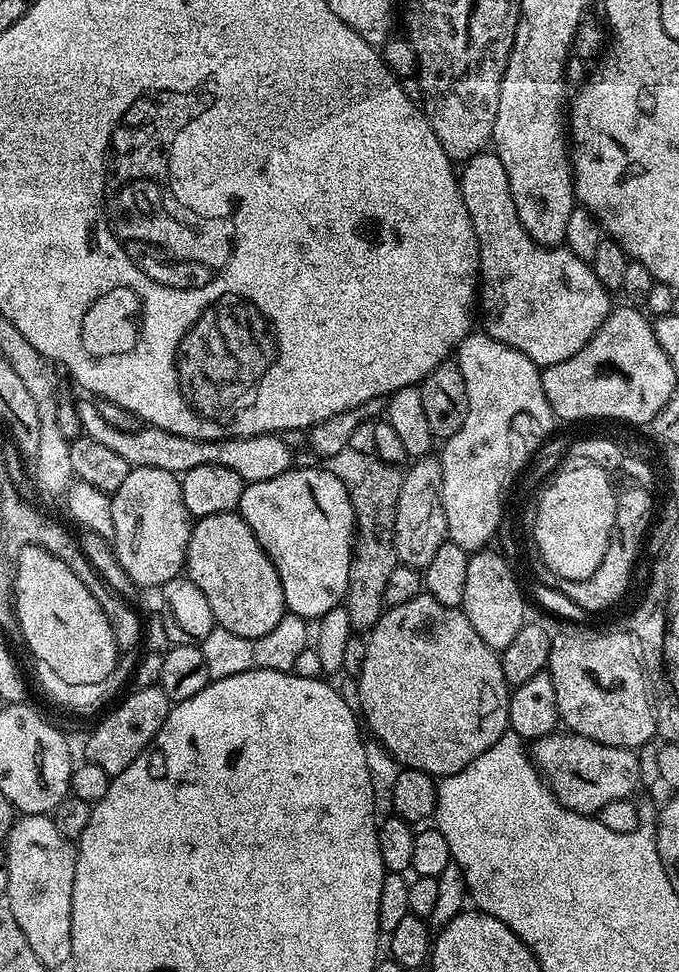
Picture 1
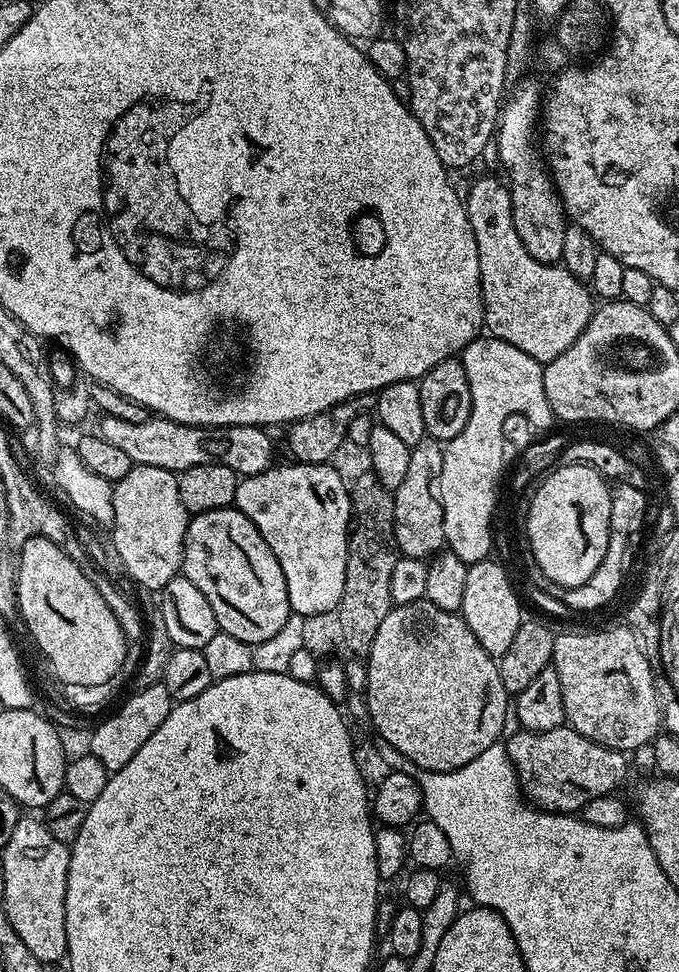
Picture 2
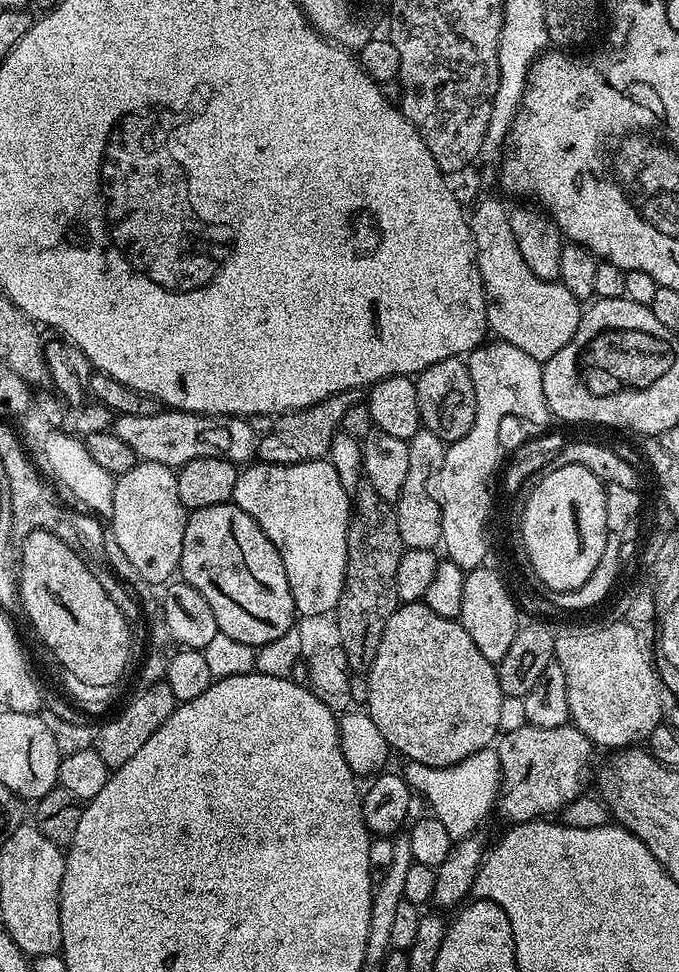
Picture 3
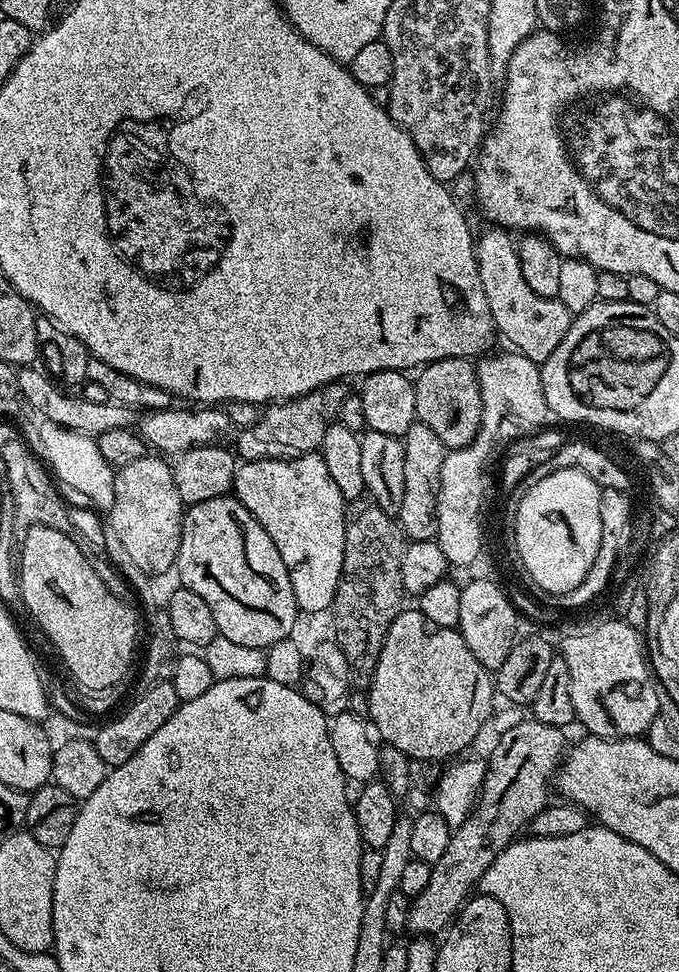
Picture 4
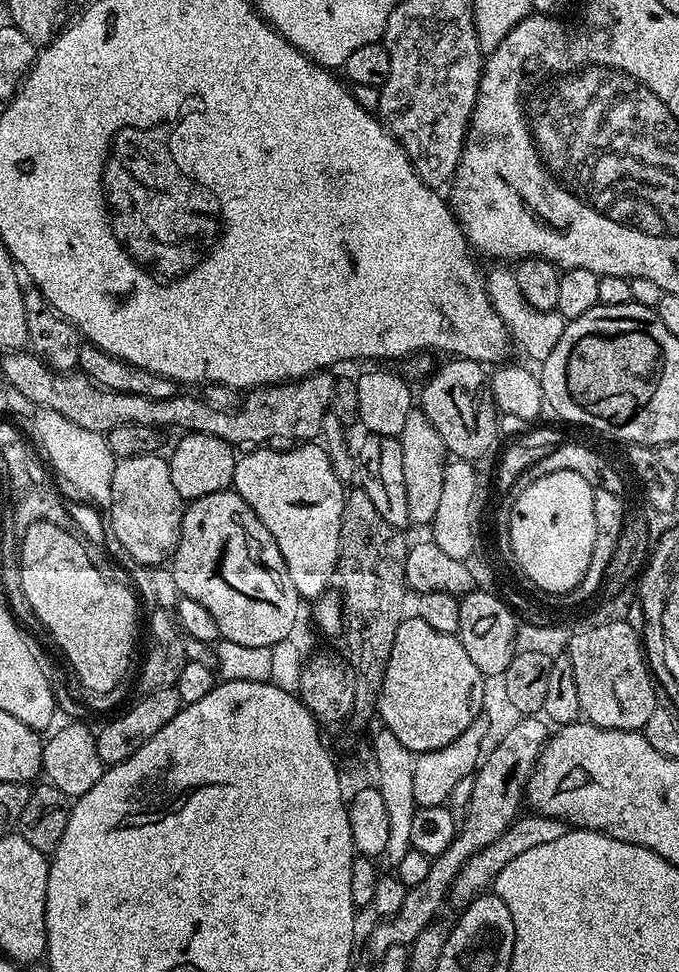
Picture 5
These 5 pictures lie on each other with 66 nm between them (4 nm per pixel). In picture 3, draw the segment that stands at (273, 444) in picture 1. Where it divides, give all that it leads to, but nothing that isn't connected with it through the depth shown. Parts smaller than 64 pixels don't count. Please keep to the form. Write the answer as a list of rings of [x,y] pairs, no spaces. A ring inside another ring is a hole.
[[[162,410],[158,414],[117,415],[110,428],[122,438],[122,442],[126,442],[126,446],[130,446],[130,450],[134,450],[137,461],[158,462],[178,470],[186,462],[194,462],[194,458],[222,458],[237,466],[247,465],[258,452],[258,432],[248,424],[251,423],[242,416],[203,416],[197,412]]]

